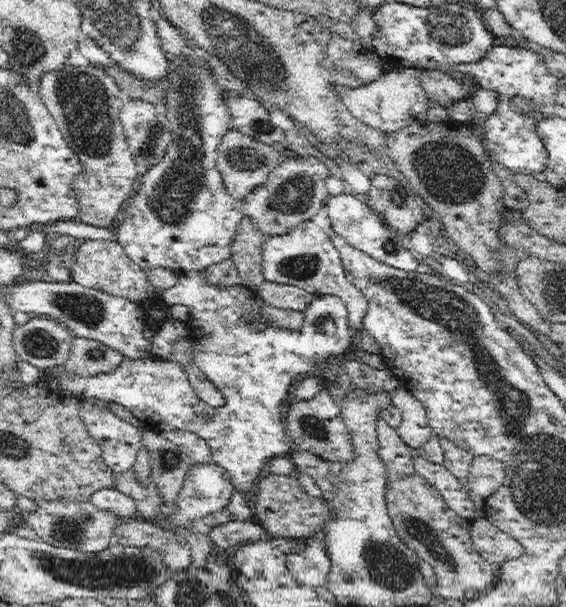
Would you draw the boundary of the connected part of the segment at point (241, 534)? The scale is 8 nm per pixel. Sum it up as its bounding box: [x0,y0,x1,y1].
[211,520,264,554]

